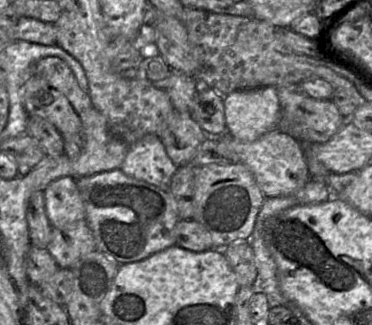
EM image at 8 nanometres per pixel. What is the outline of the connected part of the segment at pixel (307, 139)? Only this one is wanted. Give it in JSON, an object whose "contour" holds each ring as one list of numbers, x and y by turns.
{"contour":[[275,87,280,88,278,96,280,103,279,119,277,123,277,129,301,144,314,144,314,143,324,143,328,141,339,129,344,125,346,119,341,115,336,105,332,100,318,100,314,99,307,94,303,93,299,87,298,88,285,88,285,87]]}

